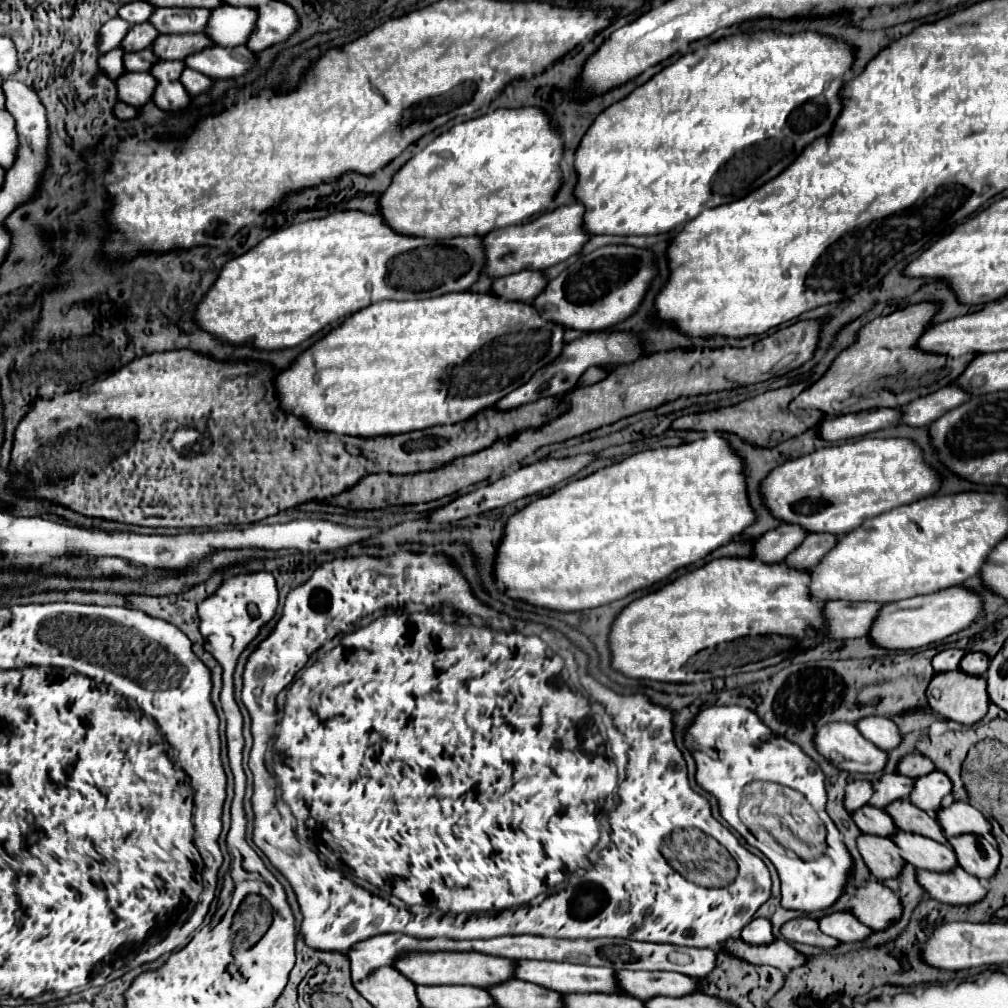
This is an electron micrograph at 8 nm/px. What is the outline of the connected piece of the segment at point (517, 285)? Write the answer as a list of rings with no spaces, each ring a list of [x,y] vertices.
[[[521,270],[493,282],[493,292],[503,294],[503,298],[519,298],[521,302],[535,300],[547,286],[547,276],[543,270]]]

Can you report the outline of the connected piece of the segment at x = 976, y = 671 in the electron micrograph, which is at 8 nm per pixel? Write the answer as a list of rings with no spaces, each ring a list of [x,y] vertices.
[[[969,652],[961,660],[961,670],[973,676],[983,676],[987,666],[989,666],[989,656],[983,652]]]

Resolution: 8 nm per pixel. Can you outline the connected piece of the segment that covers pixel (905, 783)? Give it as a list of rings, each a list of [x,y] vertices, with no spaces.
[[[885,774],[879,782],[875,782],[875,794],[871,796],[871,806],[875,808],[887,808],[891,802],[909,798],[913,792],[915,780],[903,776],[903,774]]]

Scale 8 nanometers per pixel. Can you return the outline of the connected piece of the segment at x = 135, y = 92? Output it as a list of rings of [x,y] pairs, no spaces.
[[[125,72],[123,78],[119,78],[115,84],[119,90],[119,98],[137,108],[143,108],[147,102],[151,102],[157,88],[157,80],[151,74],[135,72]]]

